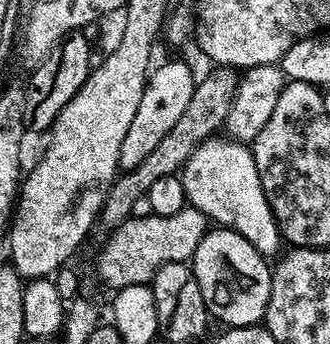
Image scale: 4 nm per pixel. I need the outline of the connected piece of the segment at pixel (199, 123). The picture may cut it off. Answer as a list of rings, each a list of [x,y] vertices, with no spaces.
[[[223,66],[213,67],[212,72],[204,79],[200,78],[190,96],[190,103],[186,106],[185,113],[178,118],[178,123],[162,138],[161,142],[155,146],[139,164],[137,168],[131,168],[123,171],[109,185],[106,198],[103,197],[100,215],[101,220],[108,220],[108,224],[120,226],[122,222],[128,220],[133,215],[132,210],[135,202],[148,193],[150,186],[162,177],[175,175],[188,160],[190,154],[203,144],[205,140],[211,139],[219,127],[222,128],[227,123],[229,108],[232,105],[232,99],[236,95],[236,86],[238,83],[237,71],[233,68]]]

